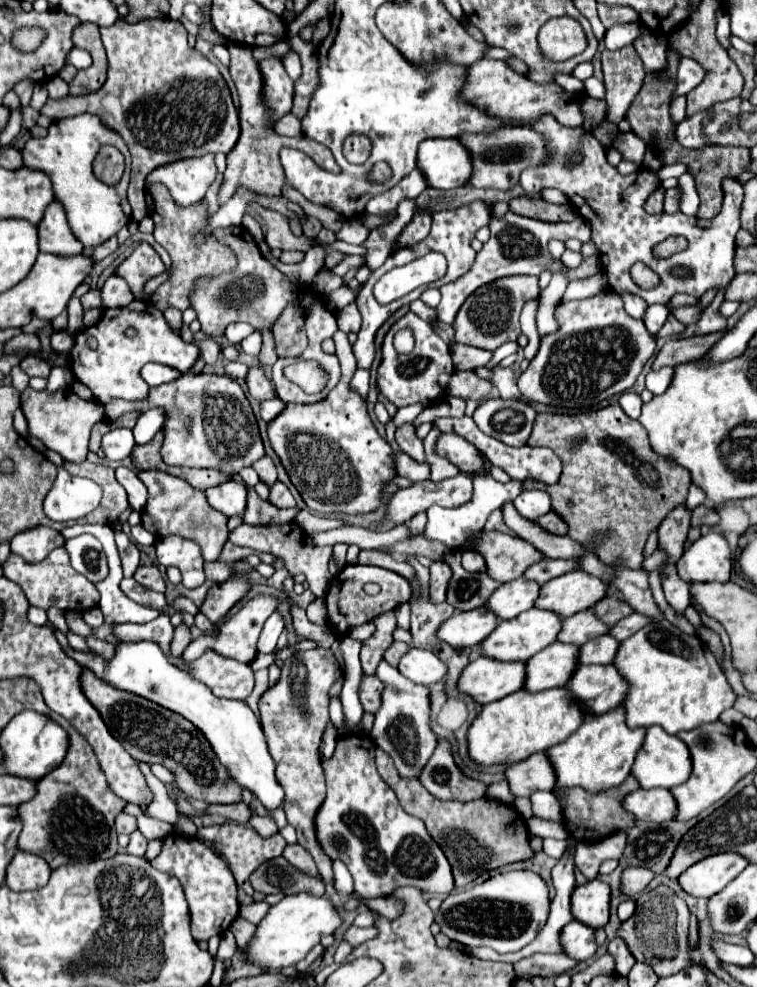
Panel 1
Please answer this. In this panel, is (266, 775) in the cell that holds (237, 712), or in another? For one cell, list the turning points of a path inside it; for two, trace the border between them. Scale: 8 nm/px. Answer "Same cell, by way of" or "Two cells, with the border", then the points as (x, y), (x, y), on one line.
Same cell, by way of (245, 744)

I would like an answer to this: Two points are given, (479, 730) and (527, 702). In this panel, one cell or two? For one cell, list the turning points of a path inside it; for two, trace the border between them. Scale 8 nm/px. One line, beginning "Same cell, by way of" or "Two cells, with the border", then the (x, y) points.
Same cell, by way of (502, 720)

